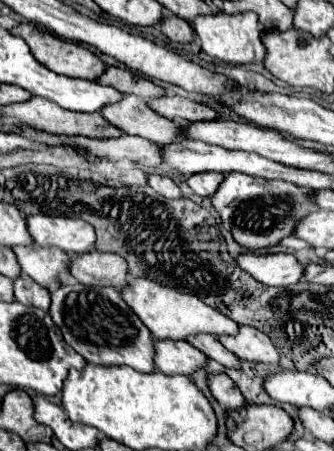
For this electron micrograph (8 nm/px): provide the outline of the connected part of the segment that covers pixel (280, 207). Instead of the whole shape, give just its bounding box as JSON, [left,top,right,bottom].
[211,172,317,250]

